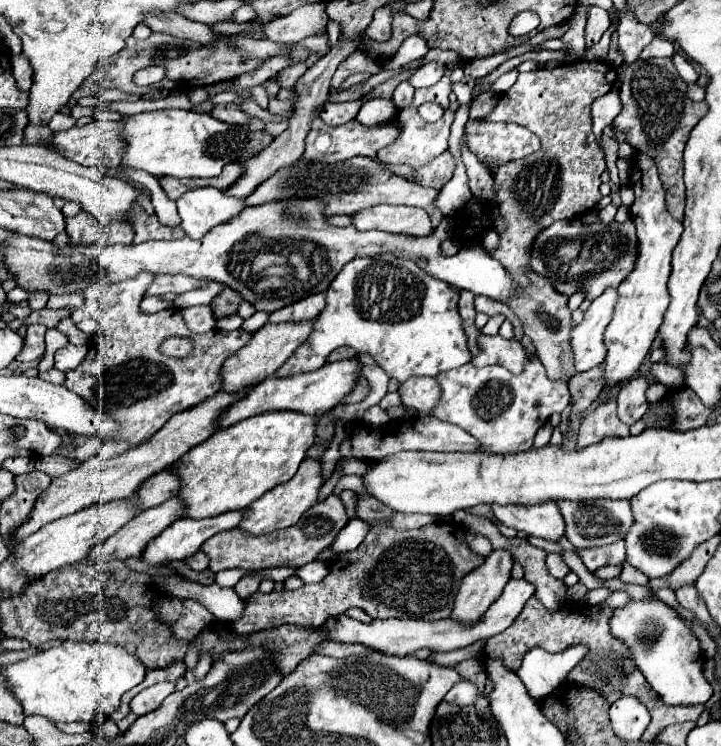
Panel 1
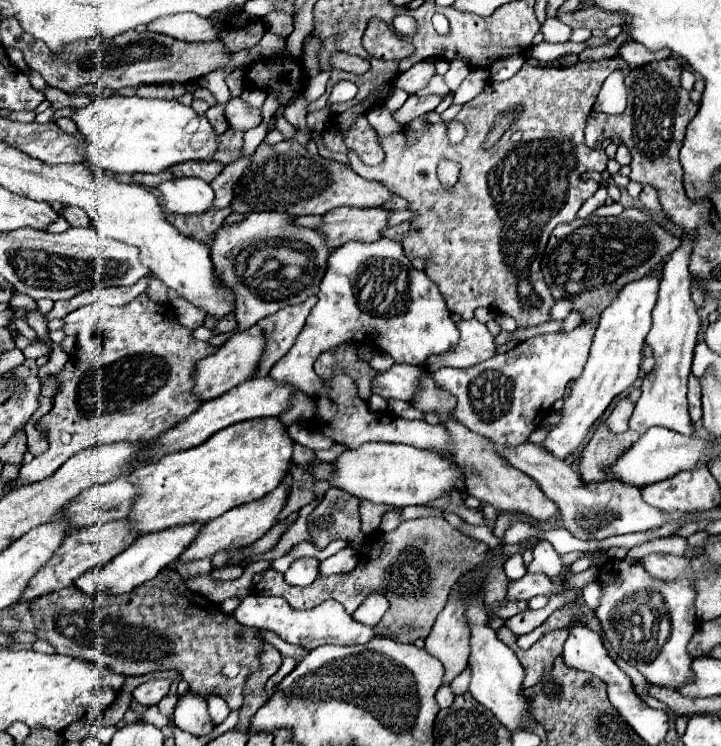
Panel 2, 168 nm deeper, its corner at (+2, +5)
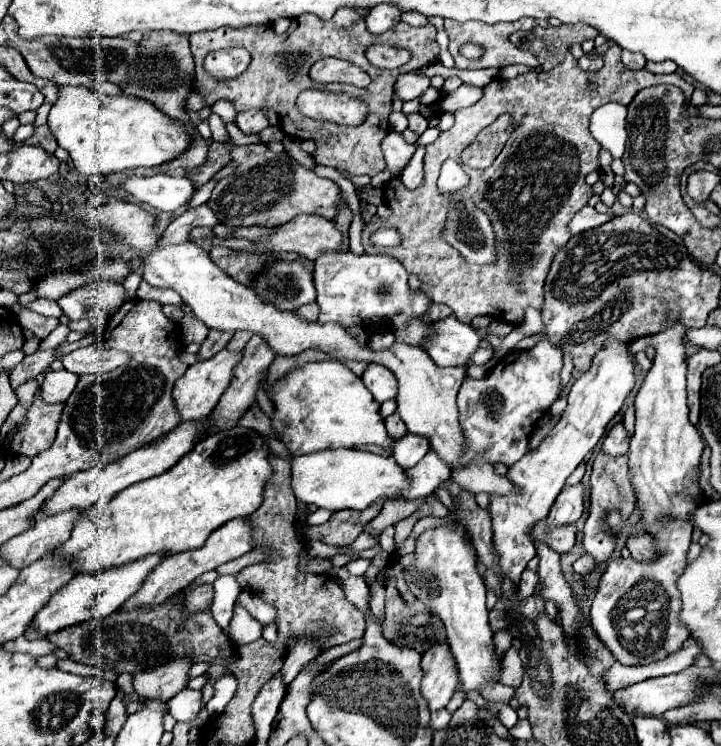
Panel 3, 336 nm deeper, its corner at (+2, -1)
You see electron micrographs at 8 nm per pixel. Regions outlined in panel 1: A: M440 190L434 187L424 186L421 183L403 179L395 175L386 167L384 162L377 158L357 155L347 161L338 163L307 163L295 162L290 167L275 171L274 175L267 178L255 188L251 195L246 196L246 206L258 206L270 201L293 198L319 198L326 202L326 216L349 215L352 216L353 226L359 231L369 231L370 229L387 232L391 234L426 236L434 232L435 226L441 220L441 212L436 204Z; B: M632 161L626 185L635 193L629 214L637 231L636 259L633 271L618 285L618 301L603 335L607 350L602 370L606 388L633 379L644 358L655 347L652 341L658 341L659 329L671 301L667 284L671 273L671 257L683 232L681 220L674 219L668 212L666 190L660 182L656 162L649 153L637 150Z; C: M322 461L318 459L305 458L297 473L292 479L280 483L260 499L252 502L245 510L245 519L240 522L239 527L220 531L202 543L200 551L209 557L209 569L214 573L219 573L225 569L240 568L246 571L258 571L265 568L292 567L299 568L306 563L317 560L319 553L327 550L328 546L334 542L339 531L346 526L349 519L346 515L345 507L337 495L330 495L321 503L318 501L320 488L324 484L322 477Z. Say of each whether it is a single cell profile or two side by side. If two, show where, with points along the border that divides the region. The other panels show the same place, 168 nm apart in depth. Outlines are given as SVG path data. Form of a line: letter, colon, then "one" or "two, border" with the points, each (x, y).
A: two, border (352, 216), (364, 208), (380, 203), (411, 205), (423, 208), (428, 213), (434, 226)
B: one
C: two, border (318, 503), (289, 526), (262, 534), (252, 534), (238, 528)

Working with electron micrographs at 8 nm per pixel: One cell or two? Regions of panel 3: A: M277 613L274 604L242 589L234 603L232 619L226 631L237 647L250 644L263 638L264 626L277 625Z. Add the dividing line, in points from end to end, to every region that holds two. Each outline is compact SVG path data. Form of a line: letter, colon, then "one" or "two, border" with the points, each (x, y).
A: two, border (236, 603), (249, 615), (262, 627)

